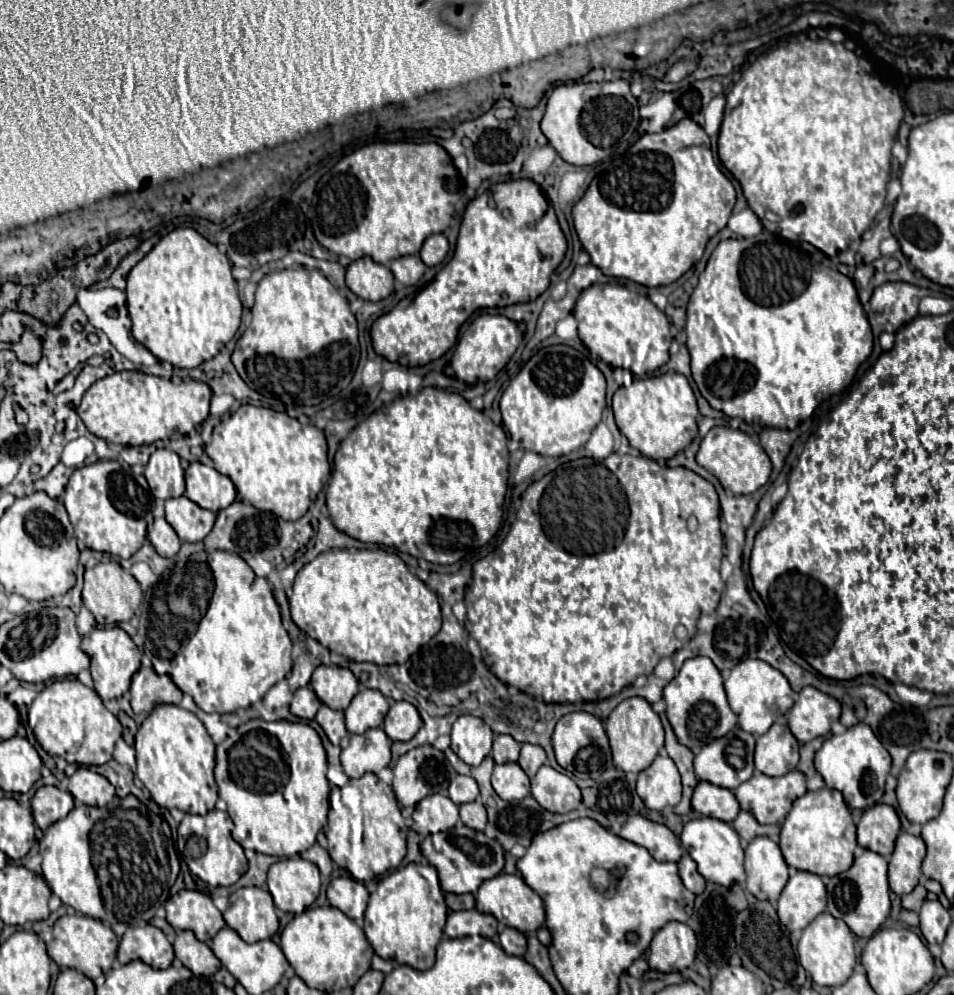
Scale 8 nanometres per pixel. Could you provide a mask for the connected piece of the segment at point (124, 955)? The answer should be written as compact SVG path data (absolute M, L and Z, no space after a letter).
M151 924L127 928L119 942L117 958L121 964L143 960L149 966L167 968L173 962L173 946L169 944L167 936Z

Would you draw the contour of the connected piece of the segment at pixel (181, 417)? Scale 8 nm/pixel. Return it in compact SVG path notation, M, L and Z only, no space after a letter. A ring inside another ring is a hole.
M115 372L97 380L77 406L87 430L107 442L141 446L169 438L171 434L189 434L209 416L211 388L190 377L164 378L143 372Z

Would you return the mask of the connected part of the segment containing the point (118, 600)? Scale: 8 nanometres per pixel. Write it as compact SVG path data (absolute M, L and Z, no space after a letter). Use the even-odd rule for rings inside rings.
M99 562L97 566L85 570L85 586L83 586L83 606L95 616L97 624L113 626L117 622L127 622L133 618L135 610L143 602L143 592L137 580L123 570L117 562Z

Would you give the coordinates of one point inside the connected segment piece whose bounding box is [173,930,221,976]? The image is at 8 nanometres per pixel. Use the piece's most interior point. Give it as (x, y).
(197, 956)

